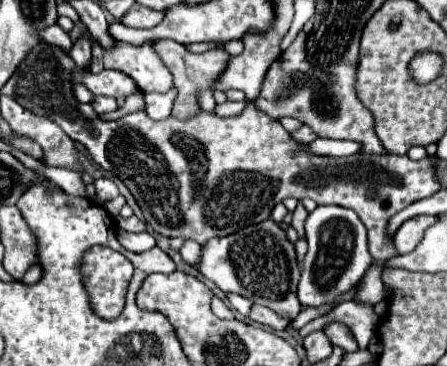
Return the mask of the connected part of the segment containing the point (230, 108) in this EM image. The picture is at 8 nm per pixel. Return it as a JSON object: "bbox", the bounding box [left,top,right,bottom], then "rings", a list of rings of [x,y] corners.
{"bbox":[215,101,245,117],"rings":[[[225,101],[225,103],[221,103],[221,105],[215,107],[215,113],[217,113],[219,117],[233,117],[235,113],[241,113],[241,109],[245,109],[245,101],[241,101],[241,103]]]}

